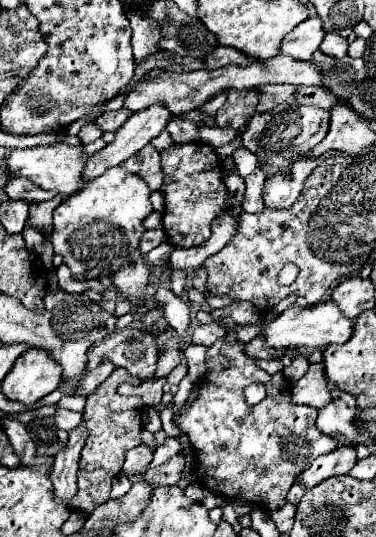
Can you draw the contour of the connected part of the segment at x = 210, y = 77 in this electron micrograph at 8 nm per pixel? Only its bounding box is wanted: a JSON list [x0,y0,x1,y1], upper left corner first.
[124,54,328,116]

